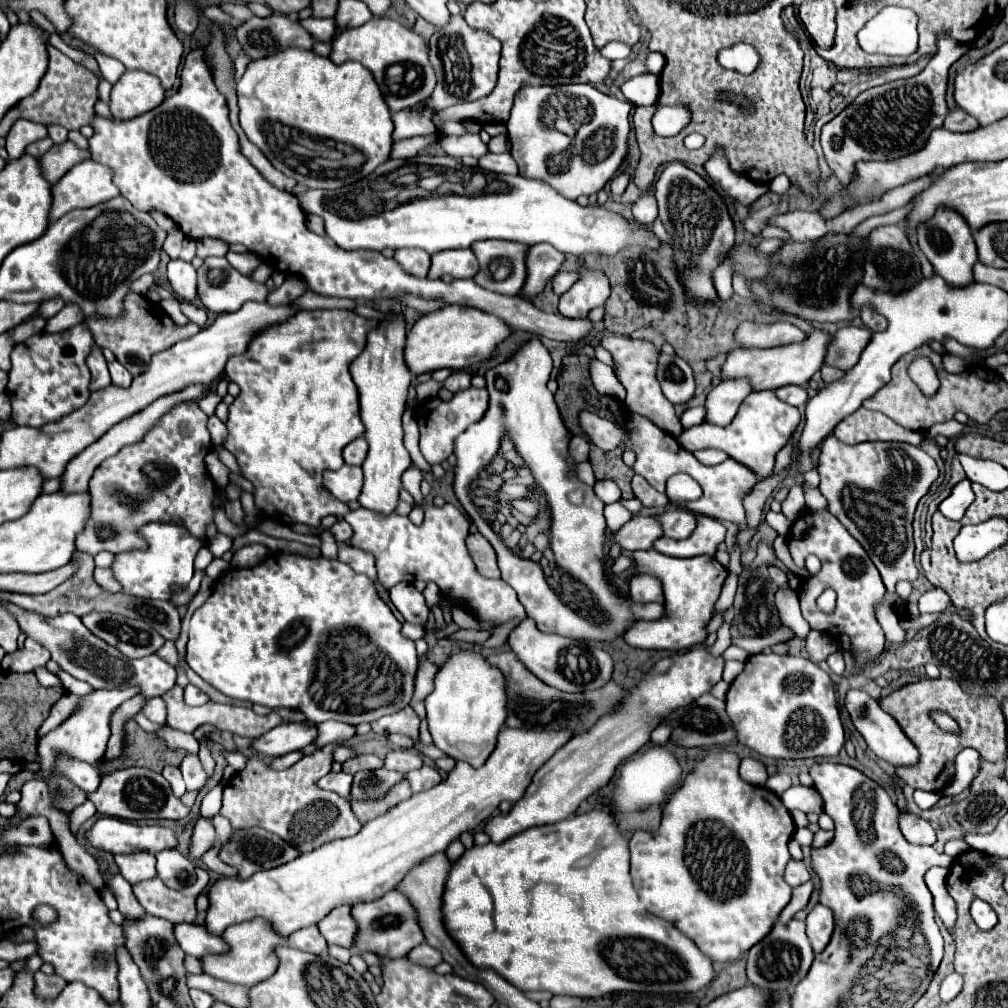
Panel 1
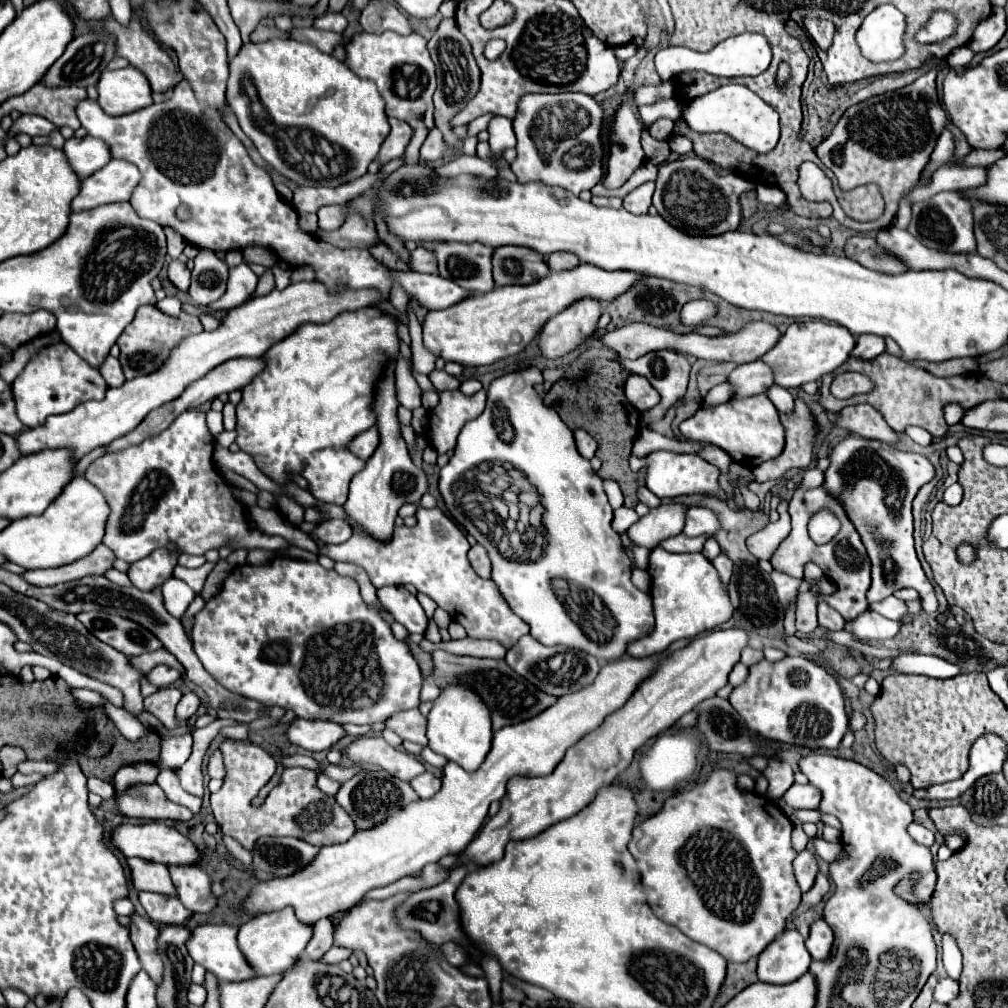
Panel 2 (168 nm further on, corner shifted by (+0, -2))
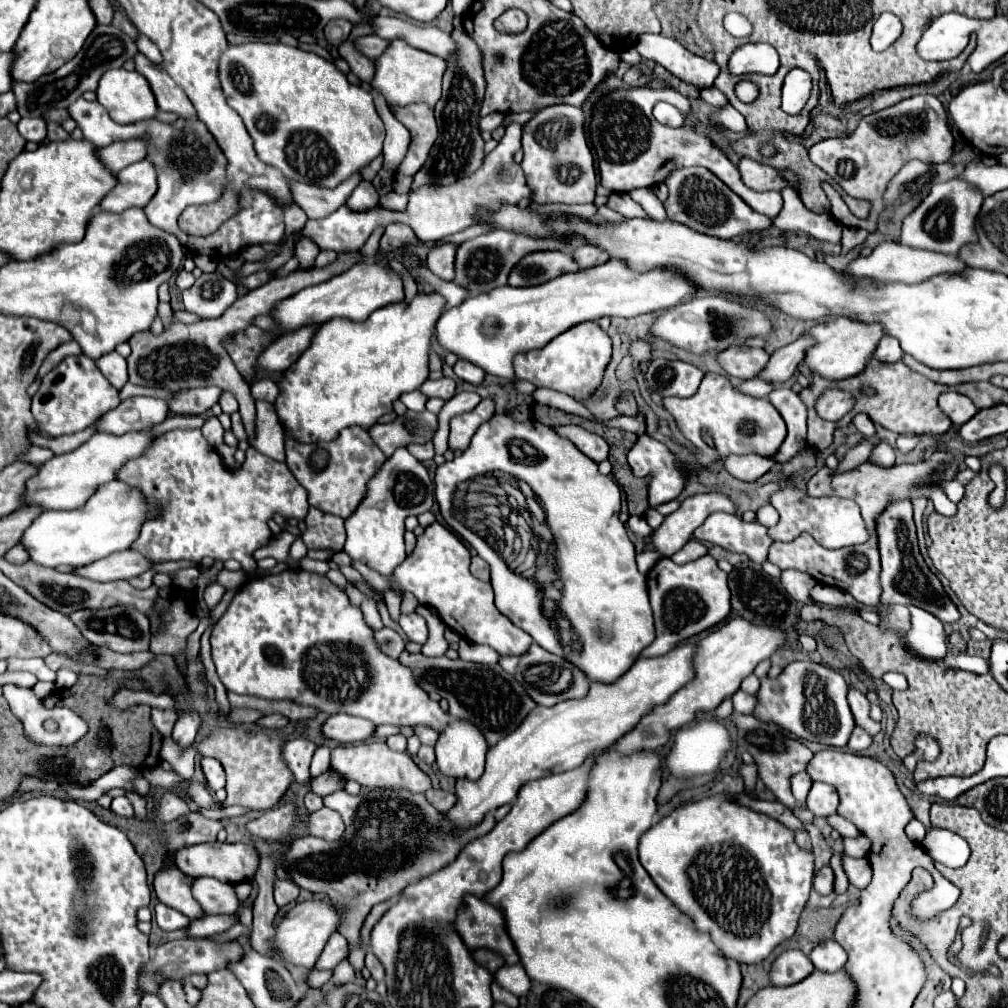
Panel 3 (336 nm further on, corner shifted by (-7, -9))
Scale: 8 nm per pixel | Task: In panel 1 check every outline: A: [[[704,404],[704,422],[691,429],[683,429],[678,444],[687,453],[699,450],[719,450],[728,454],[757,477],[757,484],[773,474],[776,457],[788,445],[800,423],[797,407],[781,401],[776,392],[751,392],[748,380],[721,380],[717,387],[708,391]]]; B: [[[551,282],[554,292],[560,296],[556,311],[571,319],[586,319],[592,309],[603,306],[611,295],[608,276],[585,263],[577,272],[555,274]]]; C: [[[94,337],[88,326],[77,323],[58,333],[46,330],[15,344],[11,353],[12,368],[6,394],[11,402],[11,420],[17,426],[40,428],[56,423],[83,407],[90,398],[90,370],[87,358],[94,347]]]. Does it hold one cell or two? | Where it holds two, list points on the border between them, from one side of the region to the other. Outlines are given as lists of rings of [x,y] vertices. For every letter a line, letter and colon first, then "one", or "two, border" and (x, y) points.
A: two, border (751, 392), (741, 402), (735, 415), (727, 425), (717, 426), (704, 422)
B: two, border (577, 272), (576, 280), (560, 296)
C: one

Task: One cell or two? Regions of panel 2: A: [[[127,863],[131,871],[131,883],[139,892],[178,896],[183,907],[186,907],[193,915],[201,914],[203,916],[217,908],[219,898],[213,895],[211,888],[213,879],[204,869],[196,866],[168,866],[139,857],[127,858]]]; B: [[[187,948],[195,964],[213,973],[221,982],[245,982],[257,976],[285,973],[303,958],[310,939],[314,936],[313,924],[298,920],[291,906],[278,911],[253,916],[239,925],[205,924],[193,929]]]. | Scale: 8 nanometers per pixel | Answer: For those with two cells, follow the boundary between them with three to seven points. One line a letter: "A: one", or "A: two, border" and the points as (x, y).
A: two, border (169, 866), (169, 874), (177, 895)
B: two, border (239, 927), (236, 935), (238, 947), (257, 975)

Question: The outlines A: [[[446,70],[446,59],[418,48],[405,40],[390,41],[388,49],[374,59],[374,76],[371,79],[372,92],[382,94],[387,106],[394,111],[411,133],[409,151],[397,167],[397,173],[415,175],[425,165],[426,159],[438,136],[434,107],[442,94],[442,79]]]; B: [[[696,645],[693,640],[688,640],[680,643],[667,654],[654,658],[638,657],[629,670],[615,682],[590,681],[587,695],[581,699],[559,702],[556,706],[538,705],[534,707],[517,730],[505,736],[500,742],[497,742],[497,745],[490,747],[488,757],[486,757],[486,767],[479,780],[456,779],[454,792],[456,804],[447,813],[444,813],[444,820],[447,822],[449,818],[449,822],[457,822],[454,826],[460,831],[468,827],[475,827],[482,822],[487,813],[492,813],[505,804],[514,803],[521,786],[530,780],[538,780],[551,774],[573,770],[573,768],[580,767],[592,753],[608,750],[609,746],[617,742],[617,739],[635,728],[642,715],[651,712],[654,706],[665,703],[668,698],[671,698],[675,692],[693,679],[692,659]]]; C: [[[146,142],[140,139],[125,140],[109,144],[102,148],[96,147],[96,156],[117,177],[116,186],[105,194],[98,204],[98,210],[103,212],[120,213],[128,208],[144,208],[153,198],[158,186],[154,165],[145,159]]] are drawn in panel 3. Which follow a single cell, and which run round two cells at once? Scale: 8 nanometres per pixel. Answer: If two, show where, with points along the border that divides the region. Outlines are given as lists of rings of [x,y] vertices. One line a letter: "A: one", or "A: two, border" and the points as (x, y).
A: two, border (433, 109), (422, 102), (418, 102), (398, 107), (394, 111)
B: one
C: two, border (144, 159), (126, 165), (116, 175)

